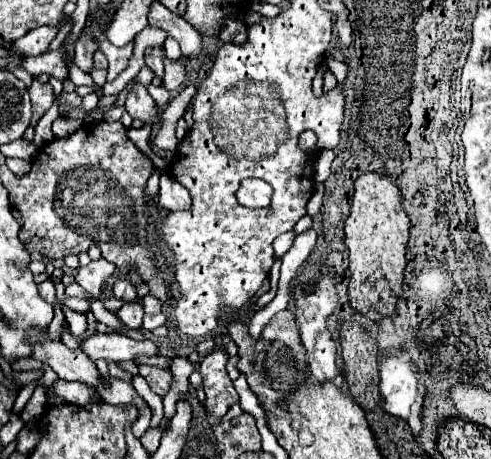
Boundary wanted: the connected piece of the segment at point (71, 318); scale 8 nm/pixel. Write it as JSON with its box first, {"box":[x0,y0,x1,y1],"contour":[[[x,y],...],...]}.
{"box":[61,303,87,338],"contour":[[[61,303],[61,307],[65,320],[67,320],[69,326],[71,326],[71,334],[73,334],[75,338],[79,338],[79,336],[85,332],[85,328],[87,328],[87,318],[85,318],[85,314],[79,314],[79,312],[69,310],[64,303]]]}

